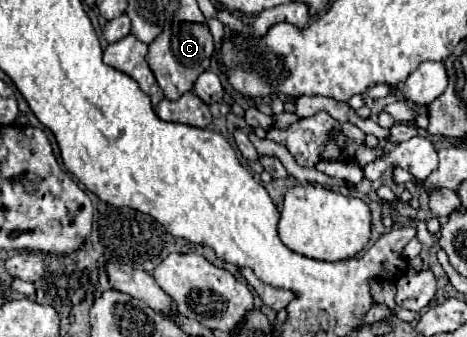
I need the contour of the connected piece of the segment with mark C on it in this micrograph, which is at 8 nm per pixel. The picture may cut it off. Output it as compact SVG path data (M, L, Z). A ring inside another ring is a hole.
M179 24L177 28L163 30L151 44L147 54L147 64L157 78L167 100L175 102L185 92L191 92L195 80L209 70L213 58L213 36L205 24Z

